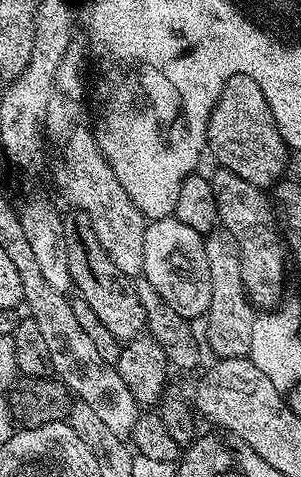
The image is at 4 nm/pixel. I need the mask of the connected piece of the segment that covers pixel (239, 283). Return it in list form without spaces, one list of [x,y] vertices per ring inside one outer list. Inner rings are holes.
[[[215,228],[205,235],[204,238],[204,256],[208,256],[208,272],[212,280],[212,300],[208,304],[204,315],[204,323],[206,322],[206,338],[204,334],[204,342],[215,355],[215,359],[224,358],[244,358],[249,355],[250,345],[252,344],[252,324],[256,317],[255,307],[250,304],[250,297],[246,294],[244,288],[244,276],[240,272],[240,248],[236,244],[236,236],[232,236],[232,232],[221,228]]]

